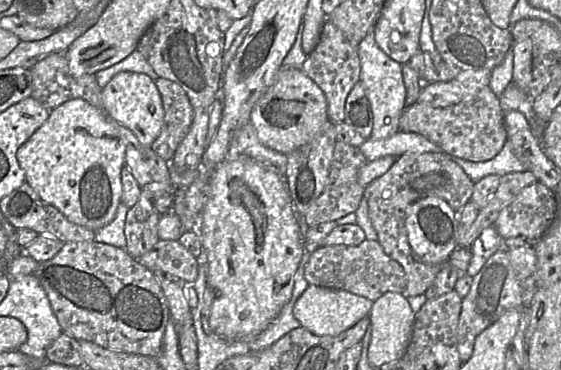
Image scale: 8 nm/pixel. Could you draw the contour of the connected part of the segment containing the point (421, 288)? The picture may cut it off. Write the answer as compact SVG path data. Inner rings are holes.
M444 152L402 155L388 171L373 180L364 190L369 217L377 232L378 243L385 254L404 269L407 284L401 294L407 299L424 294L444 266L449 264L457 270L459 276L466 276L465 273L471 259L469 249L457 248L442 264L426 264L413 253L405 228L408 206L420 199L441 198L456 212L470 202L475 183L451 157Z

